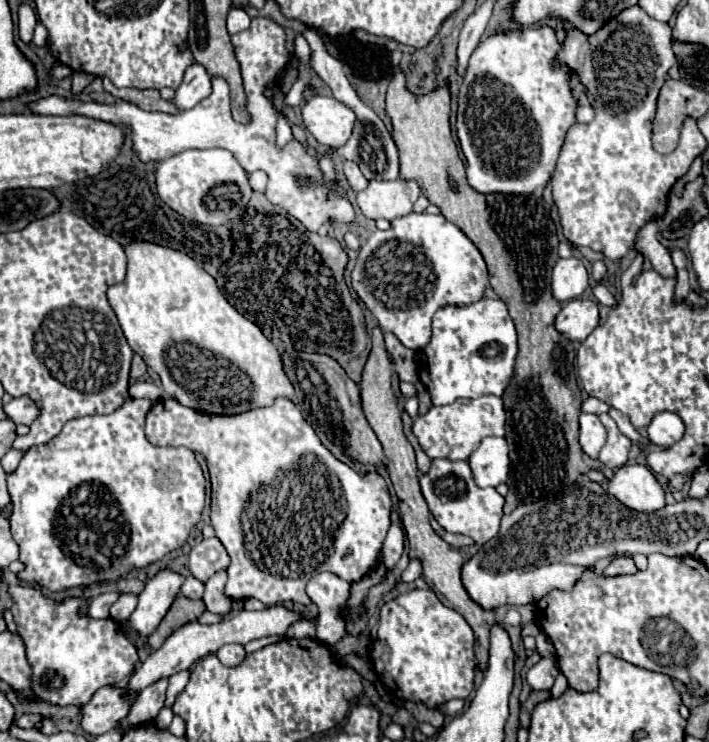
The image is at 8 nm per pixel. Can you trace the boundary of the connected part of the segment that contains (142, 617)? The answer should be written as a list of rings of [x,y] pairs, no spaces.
[[[161,568],[153,578],[147,580],[143,592],[139,594],[139,604],[129,618],[131,626],[141,636],[149,636],[159,626],[173,600],[177,598],[183,578],[185,576],[173,572],[171,568]]]

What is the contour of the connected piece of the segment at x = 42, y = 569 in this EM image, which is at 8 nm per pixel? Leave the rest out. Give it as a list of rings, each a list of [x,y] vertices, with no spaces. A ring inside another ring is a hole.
[[[129,400],[107,416],[73,418],[53,440],[23,454],[17,470],[7,476],[13,500],[11,534],[21,550],[19,560],[25,564],[25,570],[19,572],[21,580],[37,582],[49,590],[113,582],[125,570],[149,566],[185,544],[189,530],[201,520],[205,478],[189,448],[161,448],[145,438],[143,424],[151,406],[151,400]],[[125,526],[129,530],[127,550]]]

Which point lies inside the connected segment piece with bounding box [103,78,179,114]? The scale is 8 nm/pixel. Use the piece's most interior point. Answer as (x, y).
(147, 99)

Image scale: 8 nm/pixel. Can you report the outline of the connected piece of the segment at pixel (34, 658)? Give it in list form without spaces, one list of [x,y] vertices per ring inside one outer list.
[[[29,584],[13,586],[11,592],[11,612],[17,632],[25,638],[27,660],[33,670],[33,688],[43,702],[85,706],[99,688],[131,678],[139,662],[137,648],[117,630],[113,618],[91,620],[91,616],[83,616],[83,608],[87,608],[91,598],[69,596],[63,602],[55,602]]]

